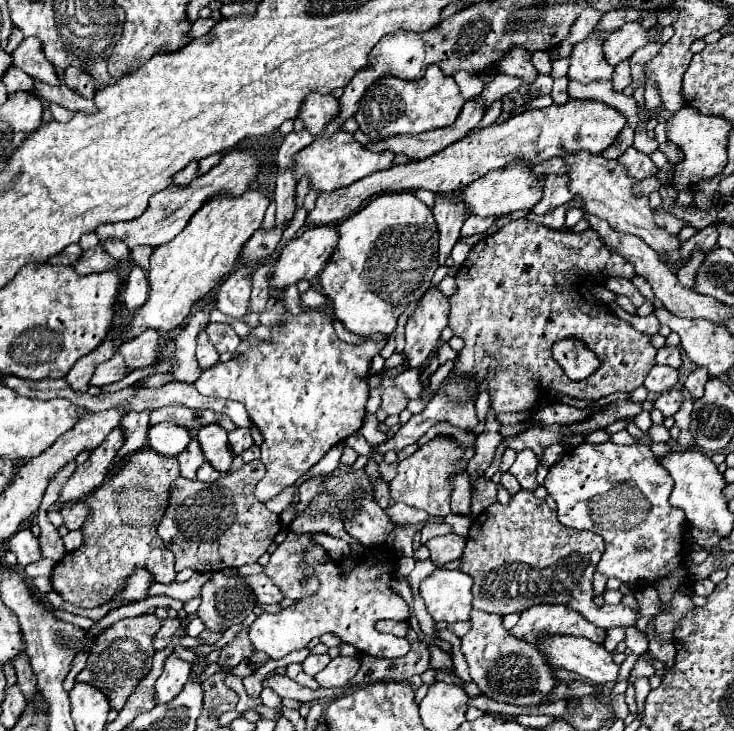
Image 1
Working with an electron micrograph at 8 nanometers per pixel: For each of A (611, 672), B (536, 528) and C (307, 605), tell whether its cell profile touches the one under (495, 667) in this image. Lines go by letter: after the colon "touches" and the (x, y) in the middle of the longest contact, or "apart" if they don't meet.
A: touches (545, 657)
B: touches (487, 612)
C: apart

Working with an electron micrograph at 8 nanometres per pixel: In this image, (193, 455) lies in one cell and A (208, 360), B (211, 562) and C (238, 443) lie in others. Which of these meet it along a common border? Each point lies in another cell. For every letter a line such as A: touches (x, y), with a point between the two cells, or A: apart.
A: apart
B: touches (188, 478)
C: apart

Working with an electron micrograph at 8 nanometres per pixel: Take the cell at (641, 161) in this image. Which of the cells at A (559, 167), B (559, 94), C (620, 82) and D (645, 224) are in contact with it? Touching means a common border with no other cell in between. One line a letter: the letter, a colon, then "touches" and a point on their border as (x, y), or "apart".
A: apart
B: apart
C: apart
D: touches (625, 169)

